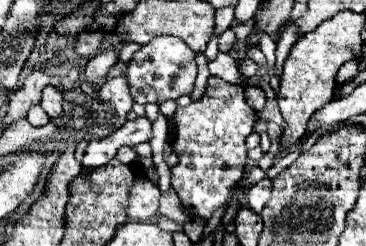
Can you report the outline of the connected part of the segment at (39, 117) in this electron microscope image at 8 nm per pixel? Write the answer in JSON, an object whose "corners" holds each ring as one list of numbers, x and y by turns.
{"corners":[[34,106,34,108,28,112,26,120,28,120,32,126,46,126,46,124,50,122,48,114,46,114,46,112,44,112,40,106]]}

